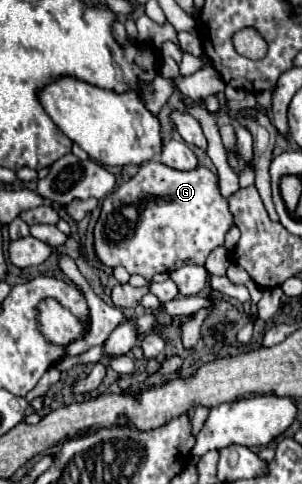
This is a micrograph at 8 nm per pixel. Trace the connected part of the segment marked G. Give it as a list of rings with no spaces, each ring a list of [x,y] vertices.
[[[147,161],[139,167],[137,175],[127,183],[109,193],[101,205],[101,215],[93,229],[93,247],[97,259],[109,267],[125,267],[131,275],[137,273],[147,281],[153,279],[155,273],[171,273],[185,263],[205,265],[207,255],[223,245],[223,237],[227,229],[233,225],[233,215],[229,211],[227,199],[221,197],[217,175],[205,167],[197,167],[193,171],[177,171],[159,161]]]

